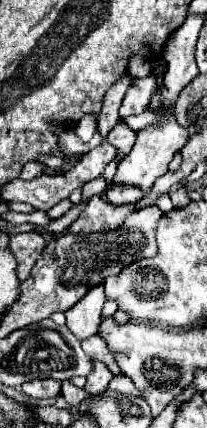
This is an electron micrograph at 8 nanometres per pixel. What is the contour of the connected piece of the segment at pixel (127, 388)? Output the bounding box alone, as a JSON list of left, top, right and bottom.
[107,373,141,396]

